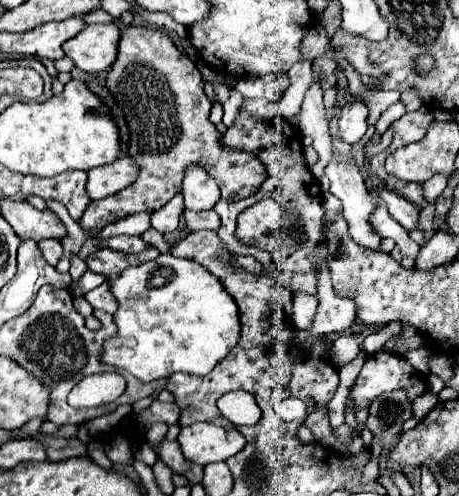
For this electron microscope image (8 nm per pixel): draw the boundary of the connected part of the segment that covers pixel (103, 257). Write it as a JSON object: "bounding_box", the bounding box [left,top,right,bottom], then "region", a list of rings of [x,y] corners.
{"bounding_box":[86,246,160,278],"region":[[[150,246],[150,248],[146,248],[146,250],[138,252],[138,254],[134,254],[136,258],[132,258],[132,254],[116,252],[112,248],[102,248],[102,250],[98,250],[98,252],[94,252],[94,254],[90,254],[86,258],[86,266],[92,272],[104,274],[106,278],[116,278],[128,266],[138,266],[140,263],[154,260],[154,254],[160,254],[154,246]]]}

